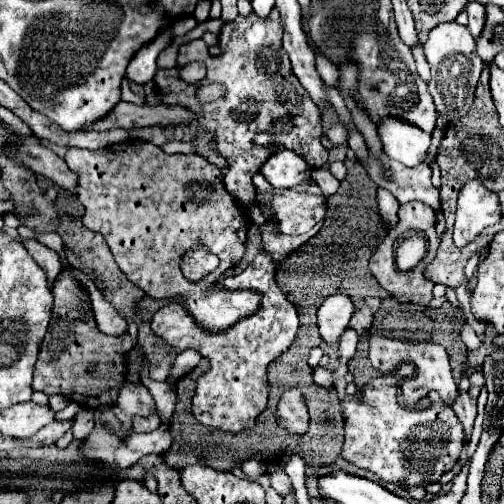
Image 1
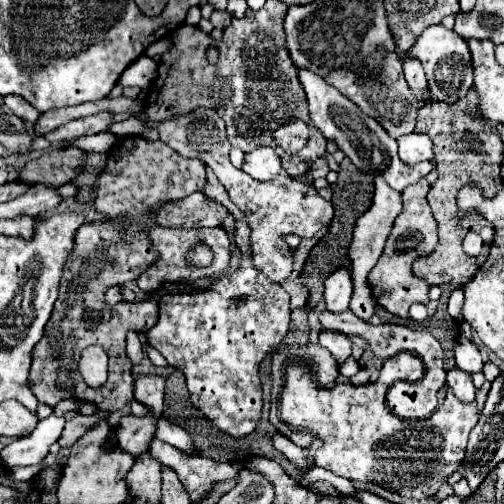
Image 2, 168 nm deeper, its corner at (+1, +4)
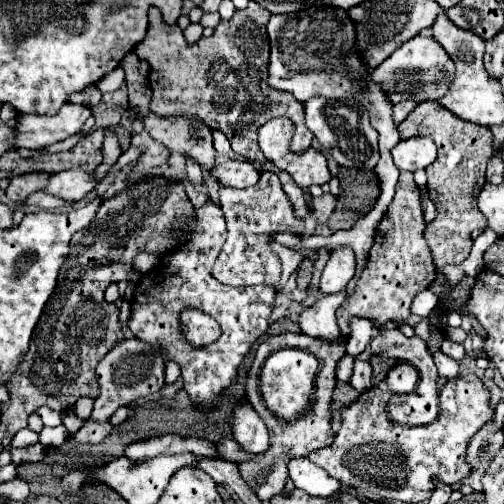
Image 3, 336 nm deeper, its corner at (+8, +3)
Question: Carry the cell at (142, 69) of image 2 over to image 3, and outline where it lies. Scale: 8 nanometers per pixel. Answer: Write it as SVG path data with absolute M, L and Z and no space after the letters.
M116 67L108 77L102 77L102 81L98 81L96 87L98 87L102 93L106 93L106 91L116 91L124 81L126 81L124 69L122 69L122 67Z

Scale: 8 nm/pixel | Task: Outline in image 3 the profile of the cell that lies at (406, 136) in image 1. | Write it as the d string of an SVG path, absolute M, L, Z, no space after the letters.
M412 137L412 139L400 141L392 149L392 157L398 169L404 169L404 171L426 169L436 159L436 145L428 137Z

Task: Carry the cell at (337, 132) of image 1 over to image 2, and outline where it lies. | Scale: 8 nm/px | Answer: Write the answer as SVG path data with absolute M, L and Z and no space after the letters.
M299 70L299 80L307 92L309 100L309 116L311 122L323 132L323 136L337 144L337 148L365 174L369 176L383 176L391 188L403 192L409 184L415 184L417 180L425 178L431 170L431 162L419 162L419 164L403 164L397 156L397 144L395 140L381 128L381 124L363 114L349 98L345 98L339 90L329 86L321 76L313 74L311 70Z

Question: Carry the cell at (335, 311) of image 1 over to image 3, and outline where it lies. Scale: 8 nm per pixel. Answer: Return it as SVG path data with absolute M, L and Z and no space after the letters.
M336 249L330 255L330 261L326 263L322 277L320 277L320 291L322 295L334 295L346 289L346 283L354 275L354 257L352 249Z

